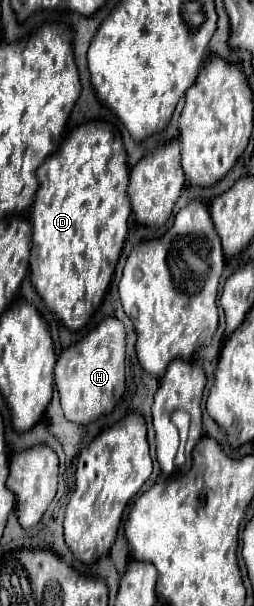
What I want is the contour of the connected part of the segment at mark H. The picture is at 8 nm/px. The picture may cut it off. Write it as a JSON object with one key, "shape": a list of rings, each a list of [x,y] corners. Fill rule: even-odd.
{"shape":[[[107,316],[95,330],[91,330],[83,340],[65,348],[55,364],[55,388],[59,392],[59,402],[65,418],[75,424],[89,424],[101,414],[111,412],[125,392],[125,326],[115,316]]]}

